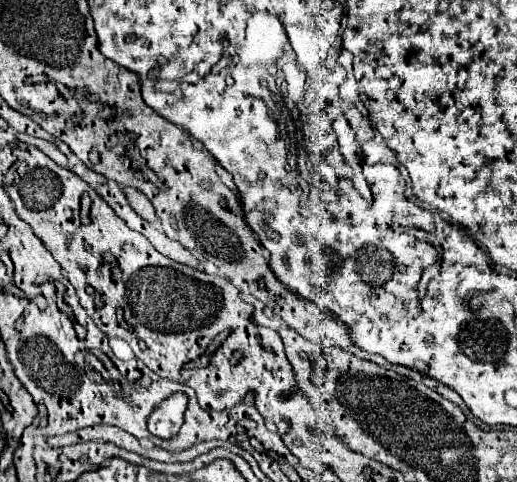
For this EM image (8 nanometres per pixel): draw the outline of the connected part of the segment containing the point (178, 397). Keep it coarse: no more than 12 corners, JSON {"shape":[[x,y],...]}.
{"shape":[[175,392],[147,418],[149,432],[159,438],[177,434],[187,396]]}

